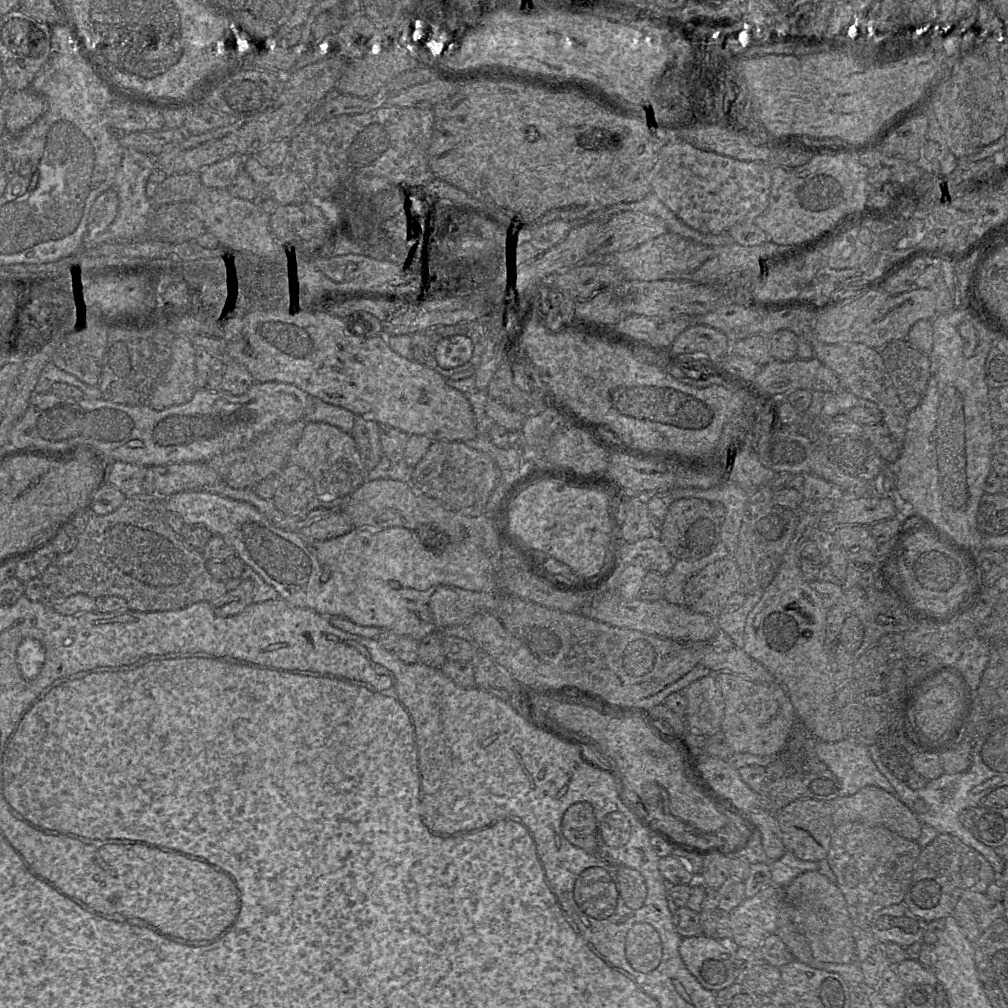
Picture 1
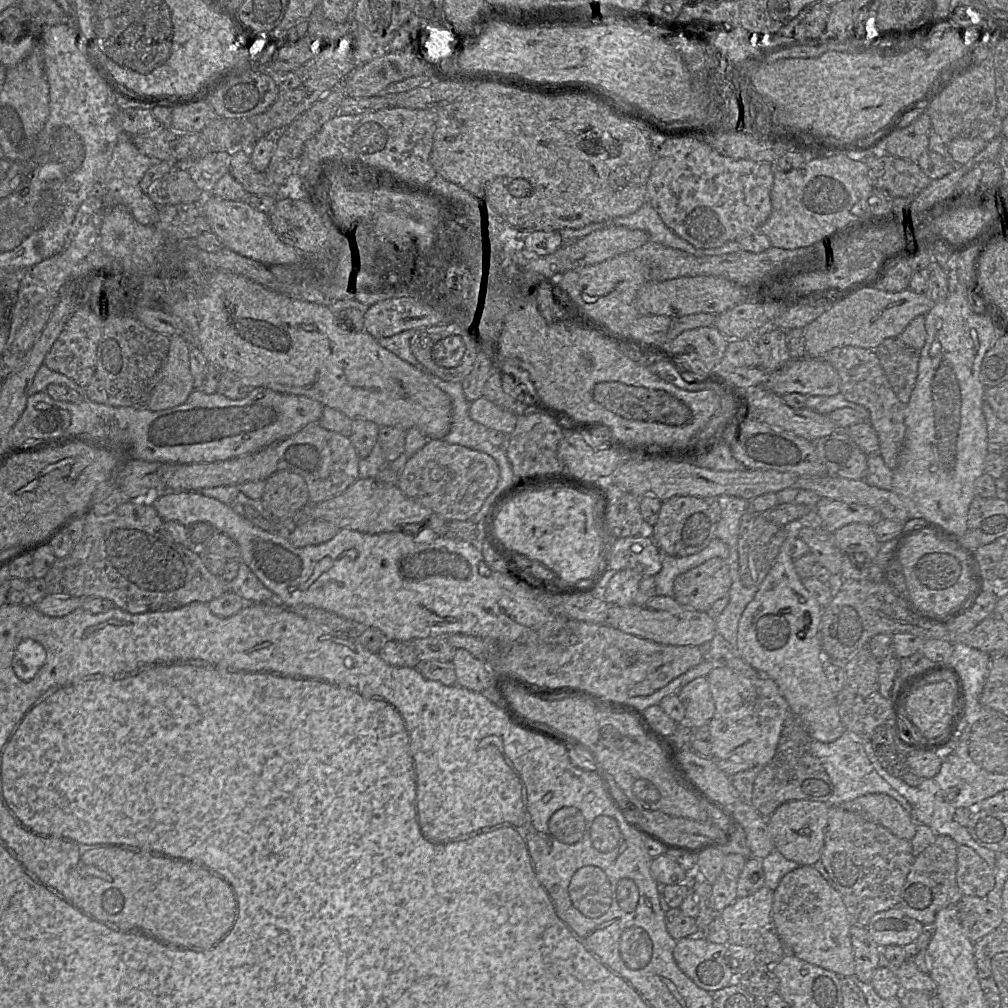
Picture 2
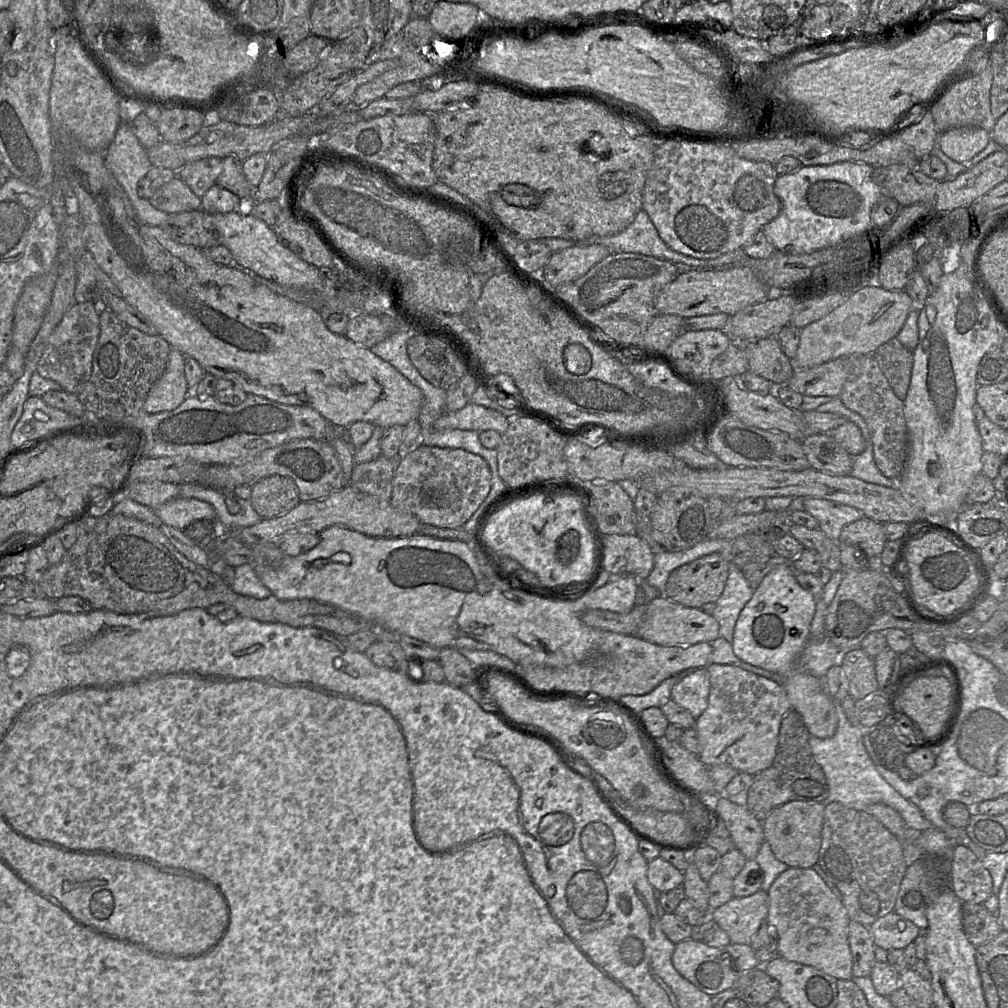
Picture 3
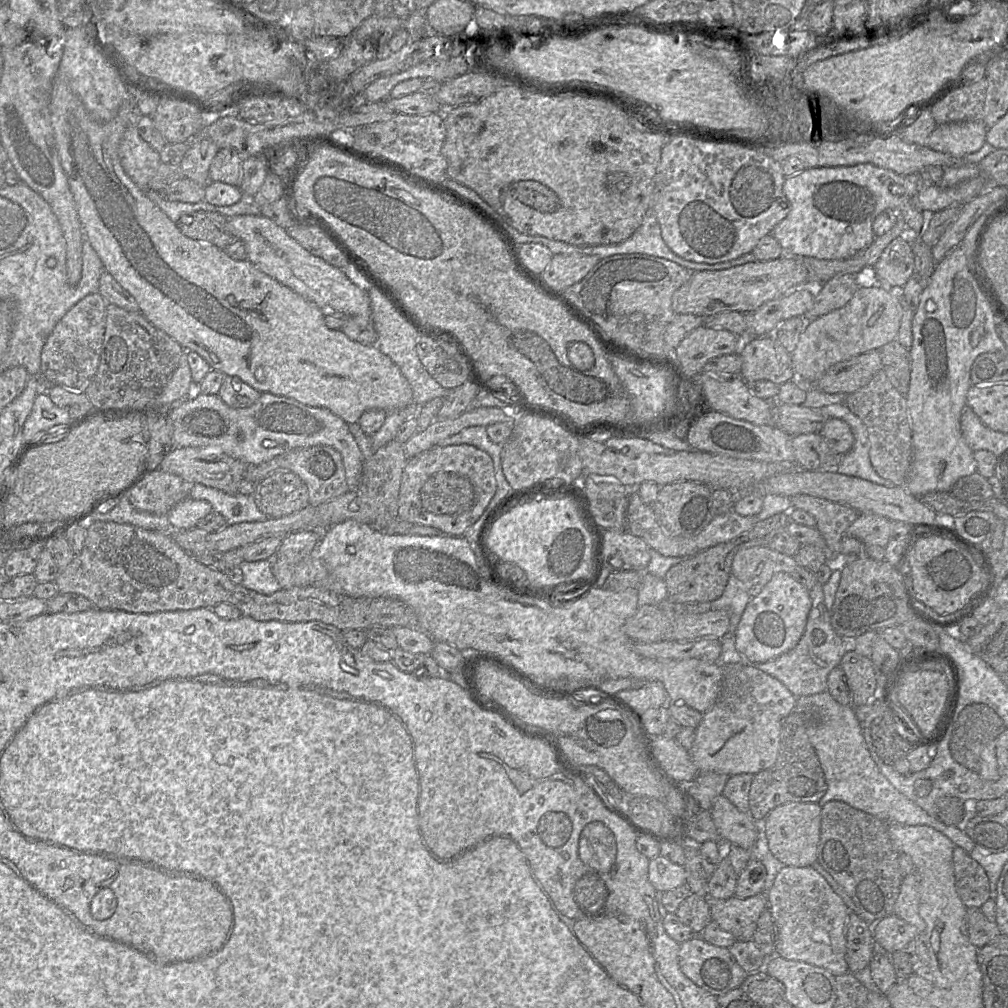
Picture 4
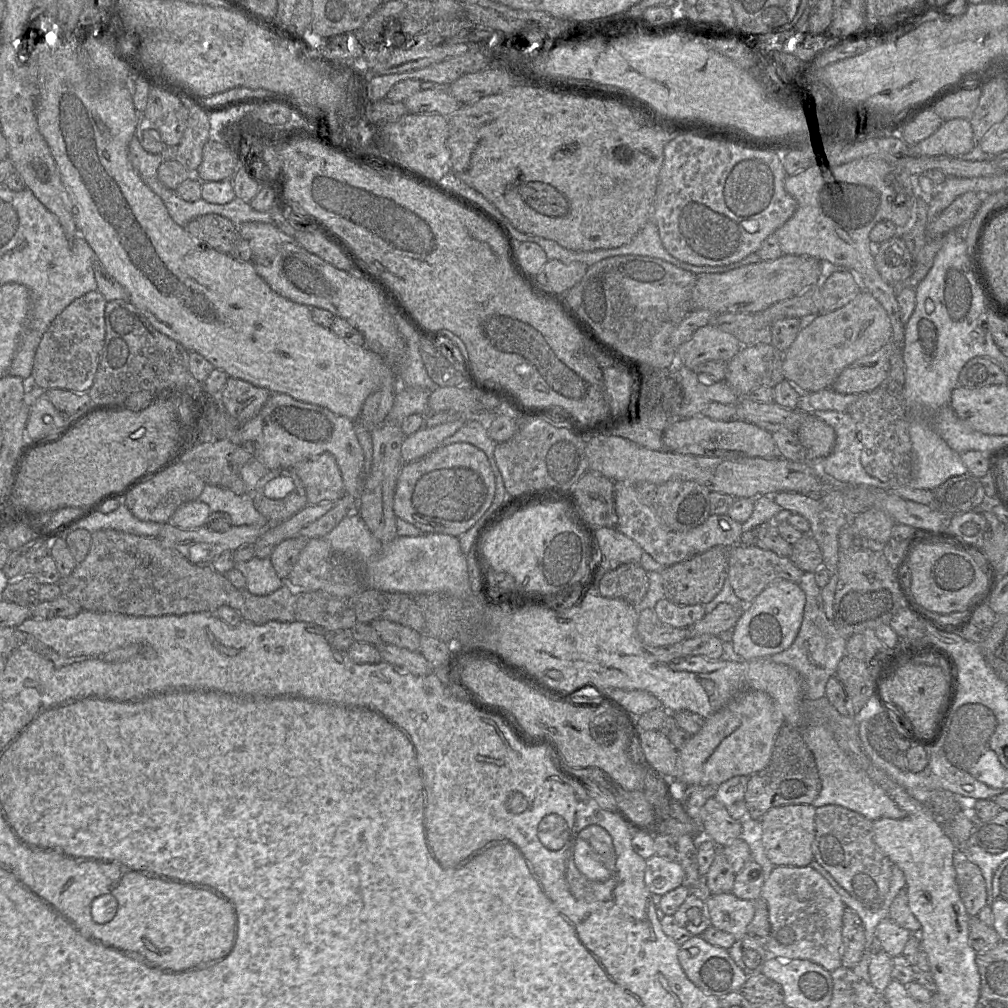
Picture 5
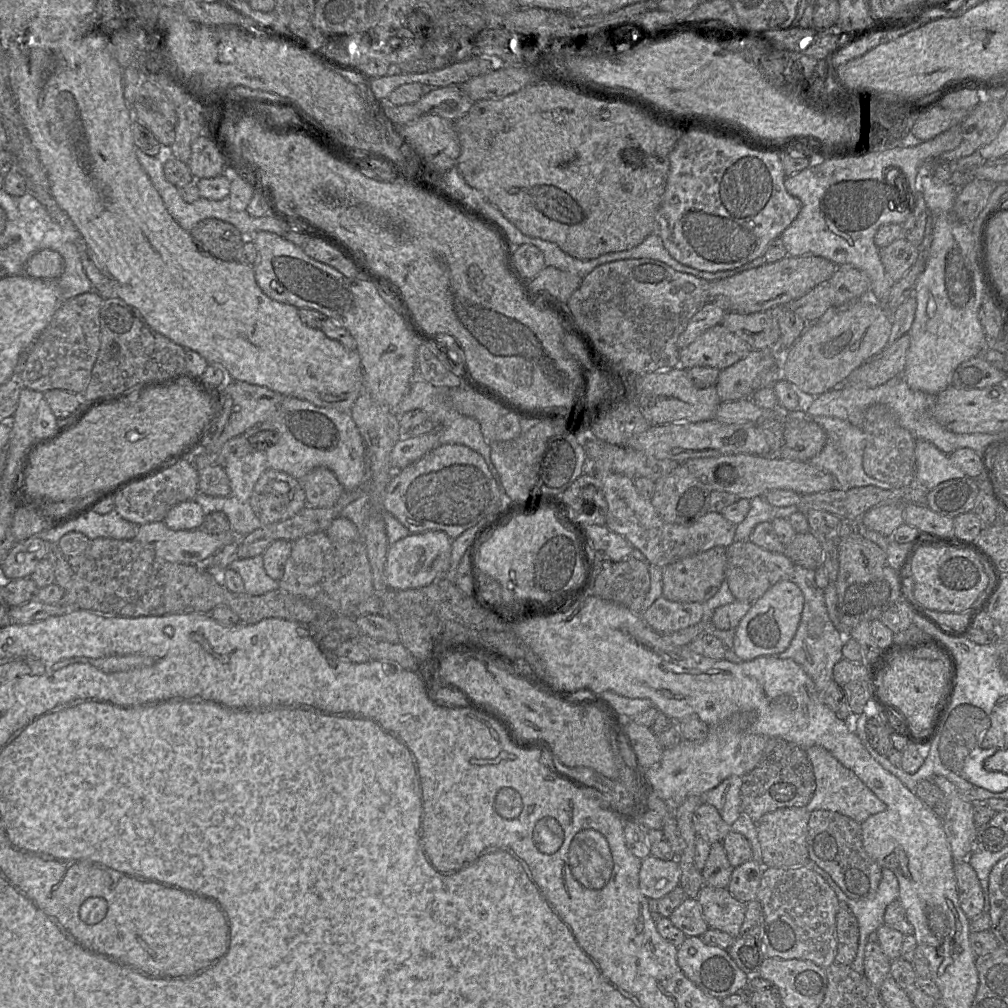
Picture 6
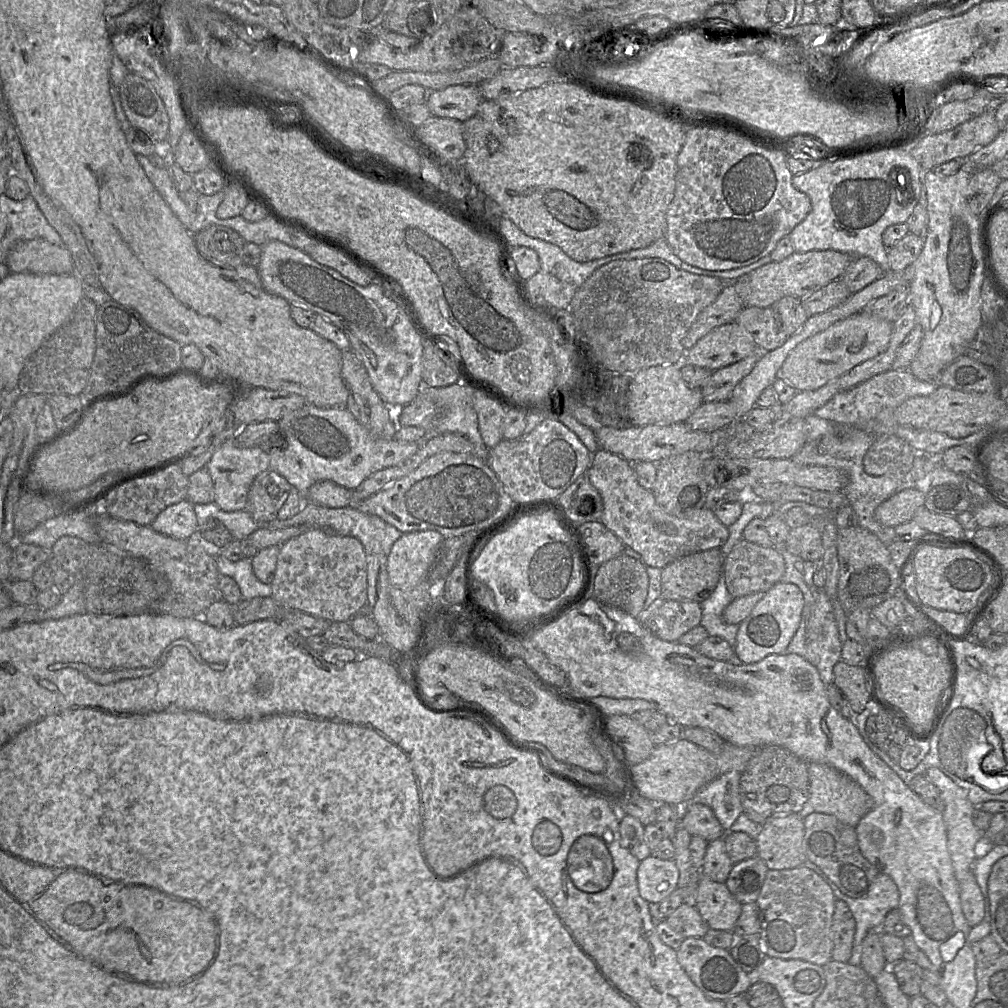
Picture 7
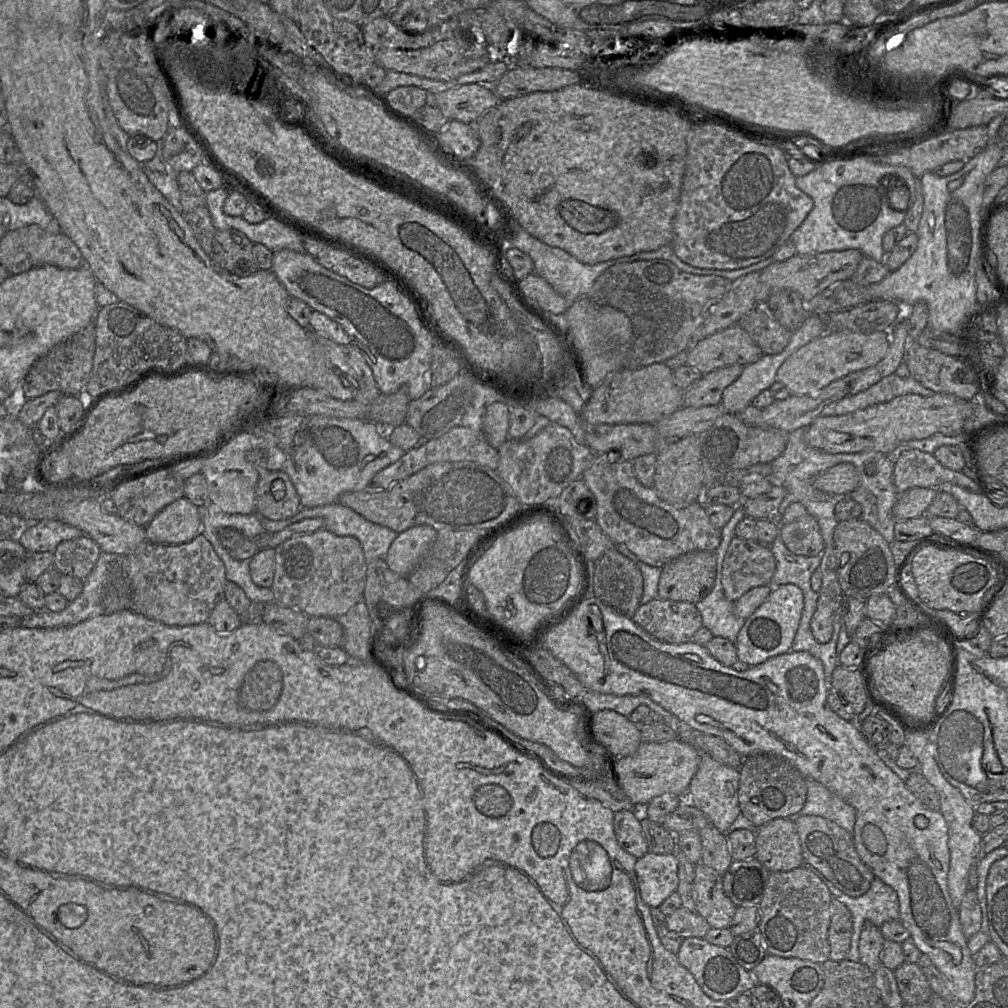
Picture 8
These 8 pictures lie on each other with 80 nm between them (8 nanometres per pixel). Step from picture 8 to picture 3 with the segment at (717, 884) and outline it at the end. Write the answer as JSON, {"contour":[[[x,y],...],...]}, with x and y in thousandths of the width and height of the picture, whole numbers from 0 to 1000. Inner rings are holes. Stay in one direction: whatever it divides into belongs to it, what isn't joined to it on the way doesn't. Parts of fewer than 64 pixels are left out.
{"contour":[[[755,882],[744,889],[726,890],[722,895],[704,905],[708,914],[722,927],[726,937],[742,938],[744,938],[756,916],[761,913],[761,908],[762,885]]]}

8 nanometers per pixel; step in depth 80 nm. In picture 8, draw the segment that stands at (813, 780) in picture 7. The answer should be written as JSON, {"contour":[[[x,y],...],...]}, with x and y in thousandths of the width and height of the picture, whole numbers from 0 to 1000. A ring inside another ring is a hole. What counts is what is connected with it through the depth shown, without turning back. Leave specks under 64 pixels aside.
{"contour":[[[800,772],[800,782],[801,791],[797,802],[781,812],[789,813],[800,809],[814,810],[846,826],[849,808],[842,797],[806,772]]]}

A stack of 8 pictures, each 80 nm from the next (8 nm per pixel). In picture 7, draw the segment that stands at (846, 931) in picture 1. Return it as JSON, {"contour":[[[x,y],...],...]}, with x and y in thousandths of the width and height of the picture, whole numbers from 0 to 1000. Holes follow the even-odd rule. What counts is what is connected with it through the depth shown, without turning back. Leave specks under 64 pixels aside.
{"contour":[[[800,859],[765,863],[751,892],[757,945],[774,951],[794,951],[813,958],[825,950],[825,910],[829,891],[822,878]]]}

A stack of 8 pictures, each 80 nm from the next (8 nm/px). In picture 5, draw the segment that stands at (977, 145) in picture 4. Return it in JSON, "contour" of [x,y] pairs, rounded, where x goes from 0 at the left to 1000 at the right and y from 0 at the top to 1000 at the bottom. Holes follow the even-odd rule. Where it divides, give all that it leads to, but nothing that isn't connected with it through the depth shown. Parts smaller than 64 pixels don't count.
{"contour":[[[947,117],[937,120],[932,128],[908,144],[901,143],[901,155],[953,155],[967,146],[962,120]]]}

